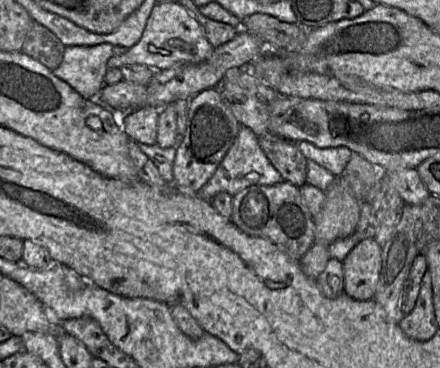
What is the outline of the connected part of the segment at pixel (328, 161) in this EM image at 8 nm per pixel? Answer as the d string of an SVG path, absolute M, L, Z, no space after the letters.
M306 141L297 142L297 145L307 160L316 162L336 178L341 175L352 154L347 147L319 148Z

